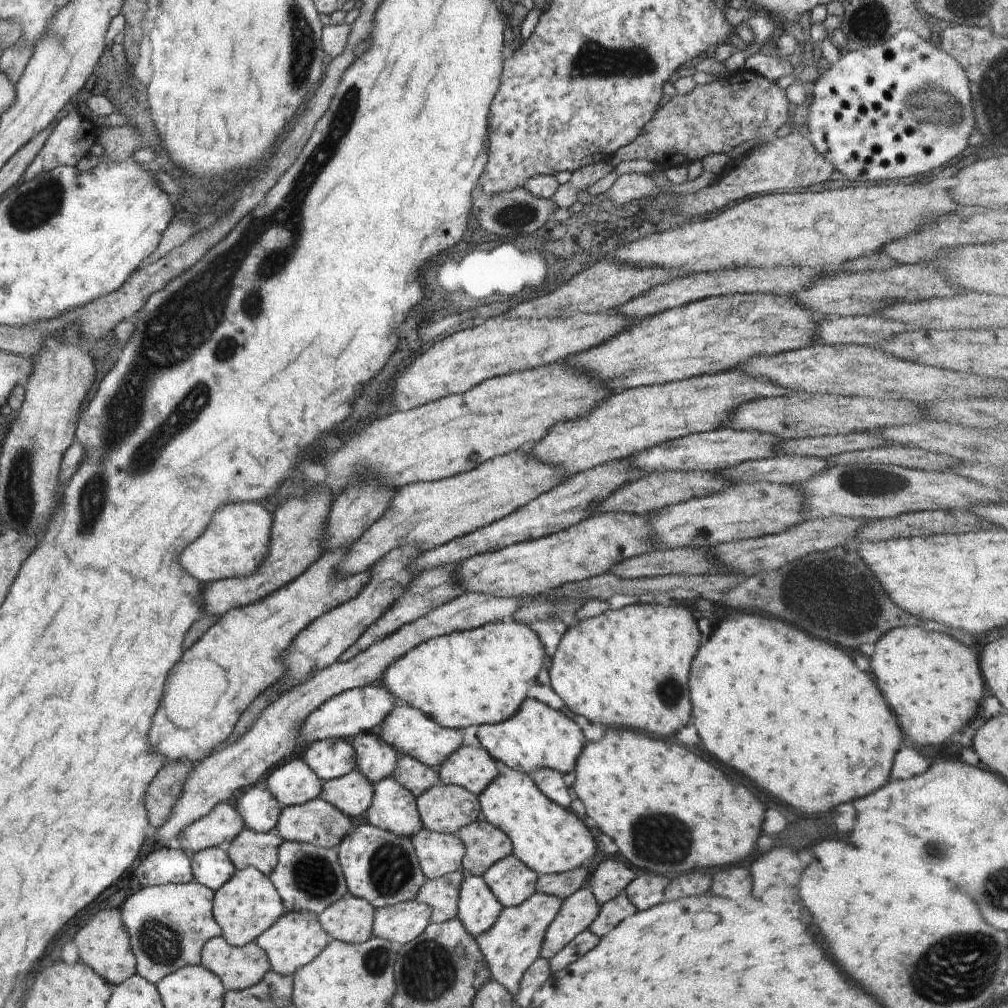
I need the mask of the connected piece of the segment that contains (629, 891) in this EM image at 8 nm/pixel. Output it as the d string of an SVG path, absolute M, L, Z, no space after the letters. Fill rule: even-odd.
M645 871L628 884L624 894L638 911L648 910L665 901L664 891L670 881L670 877Z

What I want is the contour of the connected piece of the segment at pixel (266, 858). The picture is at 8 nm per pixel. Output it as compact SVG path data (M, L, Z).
M244 827L226 852L236 870L254 867L269 876L278 864L278 848L282 841L283 838L275 831L259 833Z

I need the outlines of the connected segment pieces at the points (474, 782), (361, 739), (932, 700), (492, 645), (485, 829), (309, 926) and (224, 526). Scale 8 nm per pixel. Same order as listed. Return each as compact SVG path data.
M462 744L436 771L442 784L460 786L478 796L498 776L498 765L483 748Z
M376 731L357 734L350 741L356 750L356 770L366 776L370 784L391 776L400 757L394 746L386 744Z
M919 626L893 628L876 642L874 654L868 659L869 673L895 714L901 731L910 742L920 746L950 742L950 736L976 716L987 695L976 652L944 633Z
M506 618L504 622L482 624L481 627L473 628L470 631L453 632L419 644L416 648L412 648L412 650L406 652L402 658L398 658L398 660L395 660L388 668L386 668L386 672L384 673L384 676L382 676L382 686L384 686L390 694L394 694L396 701L399 703L411 704L412 708L417 708L424 714L424 716L434 719L434 722L440 724L442 728L456 730L466 728L472 724L479 727L482 725L498 724L499 722L508 720L510 716L514 716L514 714L518 712L520 704L522 704L527 697L526 690L530 688L530 684L534 684L538 672L542 670L543 663L546 659L544 654L547 654L547 652L544 650L544 646L542 646L540 638L536 636L536 632L532 632L529 625L518 623L513 618Z
M483 817L462 826L457 835L465 844L462 871L472 876L483 876L498 860L513 854L508 835Z
M285 911L274 924L255 940L266 952L271 969L282 976L293 975L299 968L310 964L330 944L330 936L324 932L319 915L308 911Z
M234 502L218 508L206 530L180 554L180 564L188 576L213 583L227 578L254 576L268 556L273 516L260 503Z

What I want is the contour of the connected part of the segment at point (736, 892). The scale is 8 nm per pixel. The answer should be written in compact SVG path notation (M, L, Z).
M730 866L712 875L710 894L728 898L728 900L744 899L753 889L752 874L749 868Z

